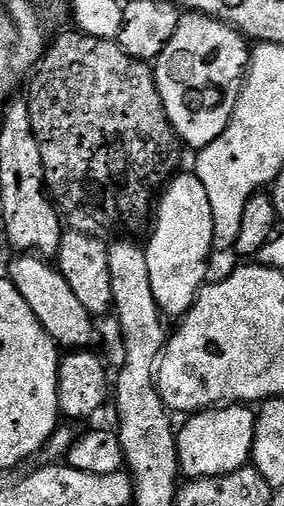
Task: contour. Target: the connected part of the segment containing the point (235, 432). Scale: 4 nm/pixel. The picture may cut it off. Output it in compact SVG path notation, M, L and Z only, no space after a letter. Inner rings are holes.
M225 404L220 408L210 408L184 419L185 427L177 430L177 459L181 474L186 479L218 478L250 465L253 456L253 437L257 423L254 411L245 404Z

